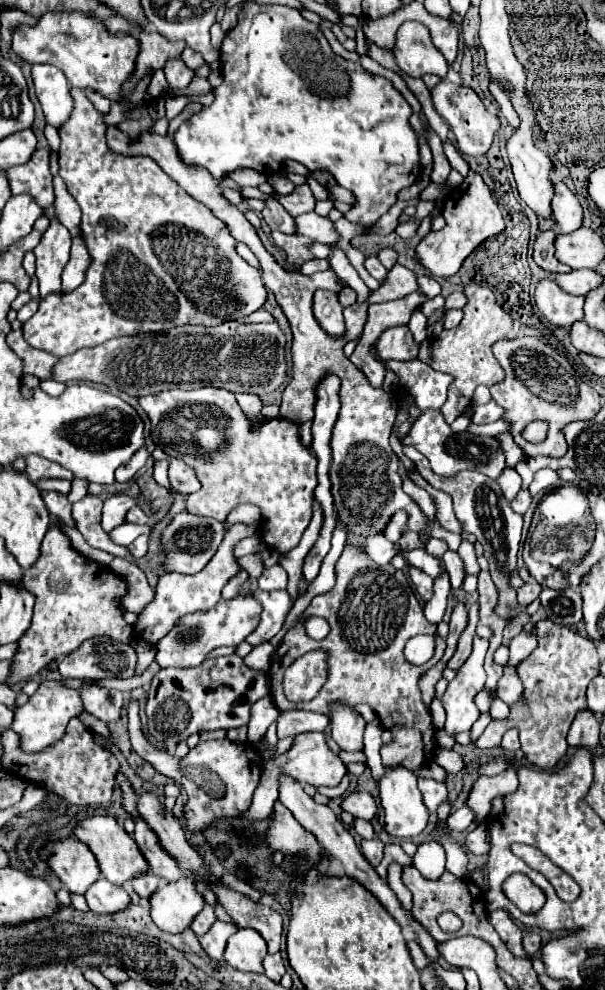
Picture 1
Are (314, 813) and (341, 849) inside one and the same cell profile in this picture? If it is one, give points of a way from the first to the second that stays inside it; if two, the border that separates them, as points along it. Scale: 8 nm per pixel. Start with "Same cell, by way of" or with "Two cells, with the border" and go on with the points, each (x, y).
Same cell, by way of (329, 831)

